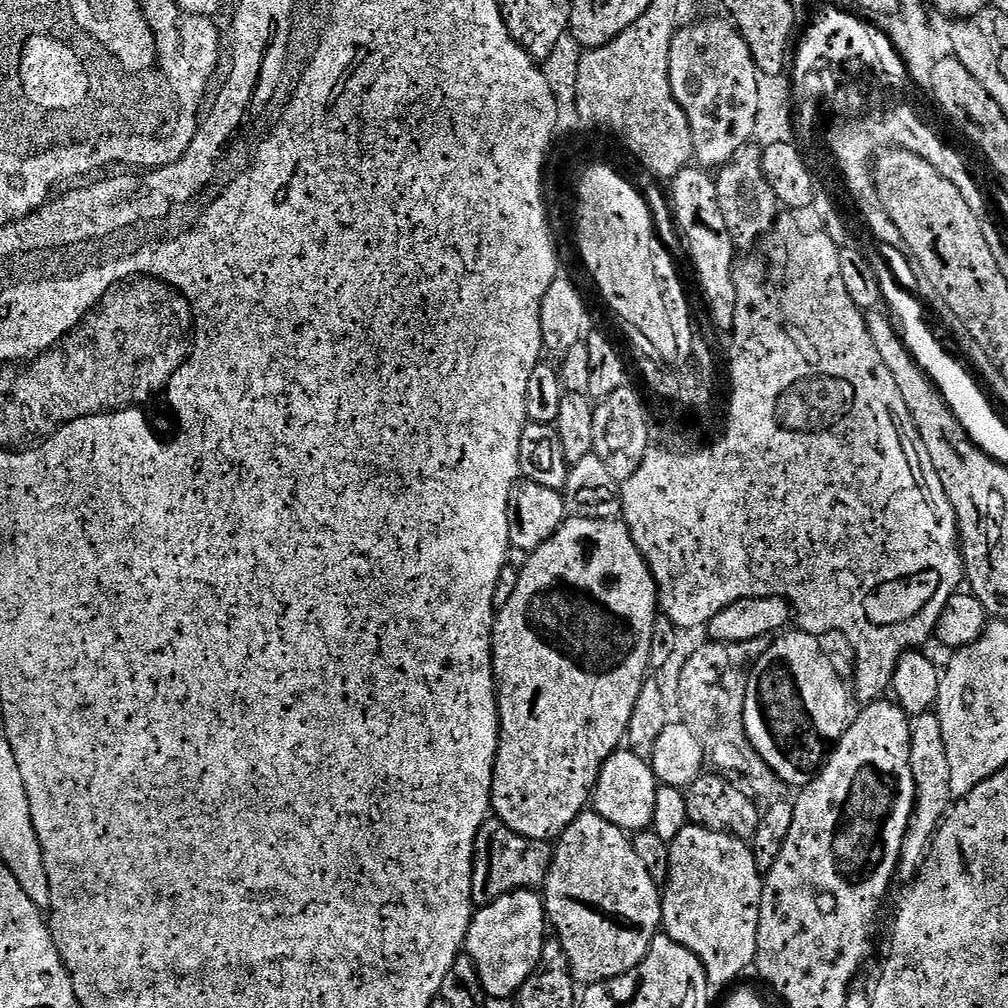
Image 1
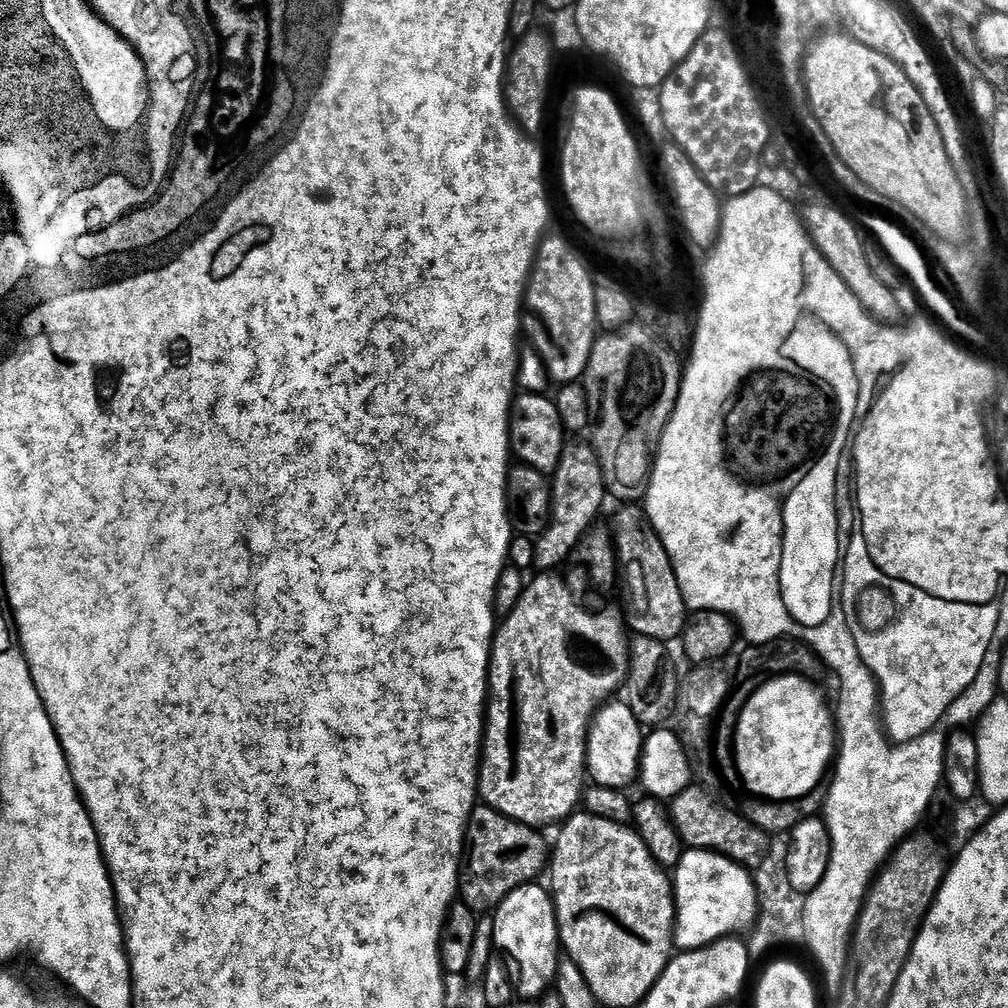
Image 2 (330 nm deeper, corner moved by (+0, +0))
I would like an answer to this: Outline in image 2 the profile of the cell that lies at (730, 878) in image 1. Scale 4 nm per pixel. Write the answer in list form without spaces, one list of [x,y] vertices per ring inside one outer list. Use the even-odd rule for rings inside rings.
[[[688,850],[674,869],[676,926],[674,944],[677,949],[704,948],[715,940],[731,937],[747,916],[758,912],[758,890],[749,869],[735,864],[718,852]]]

